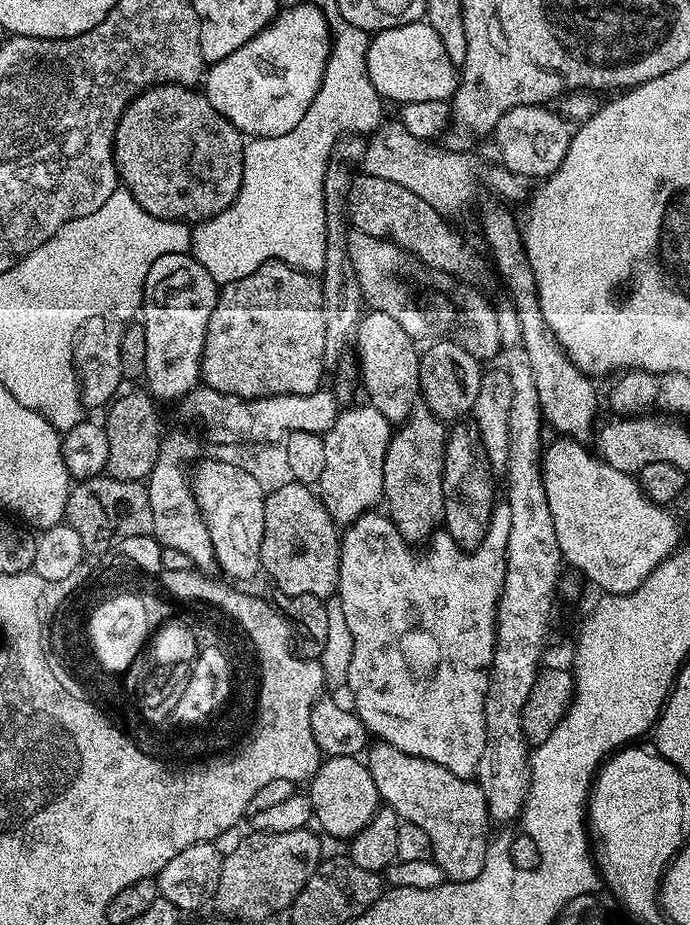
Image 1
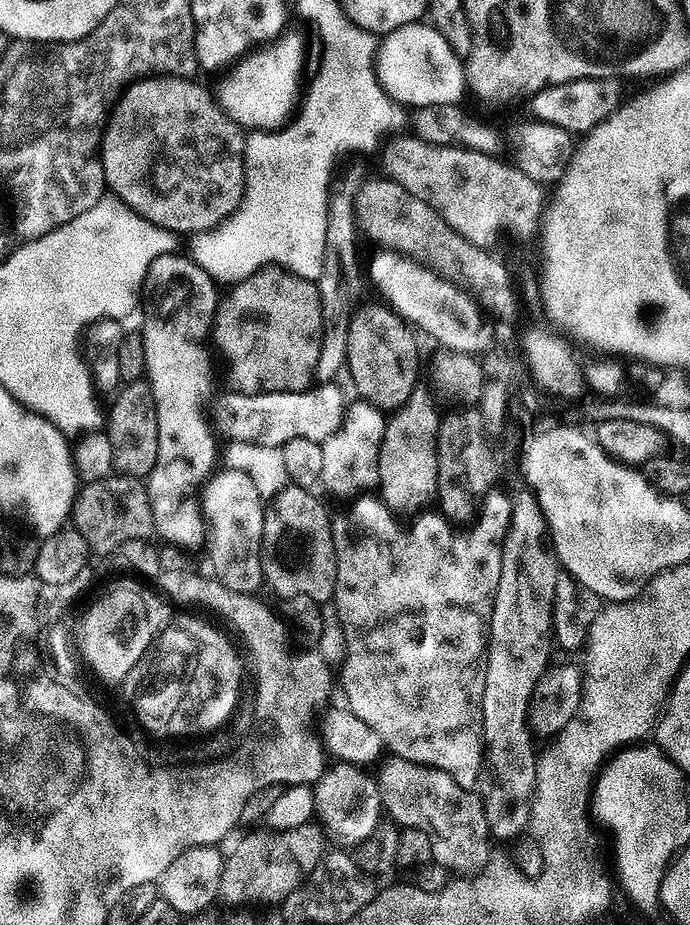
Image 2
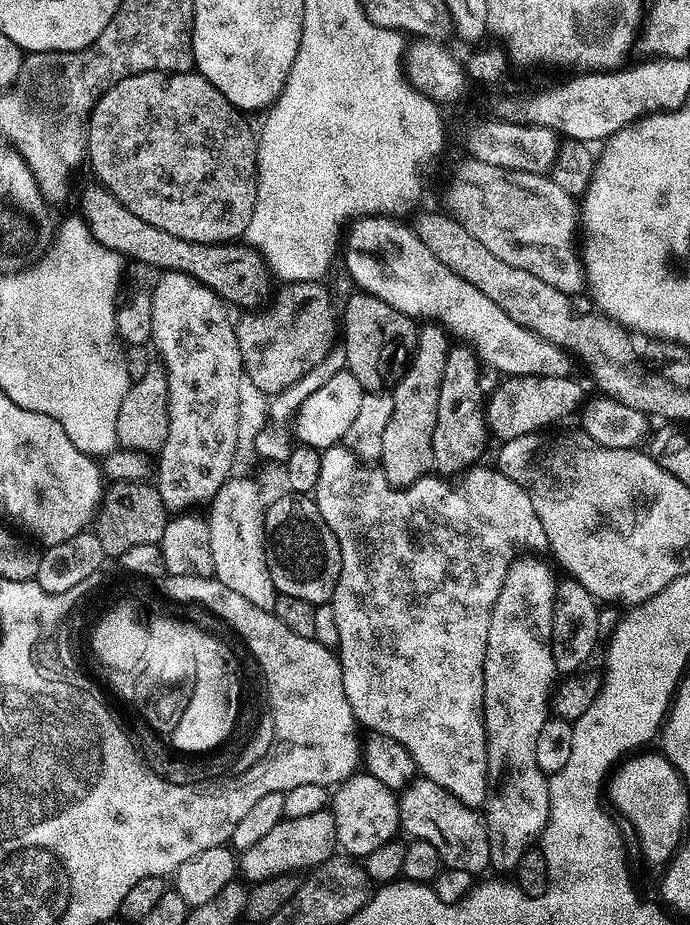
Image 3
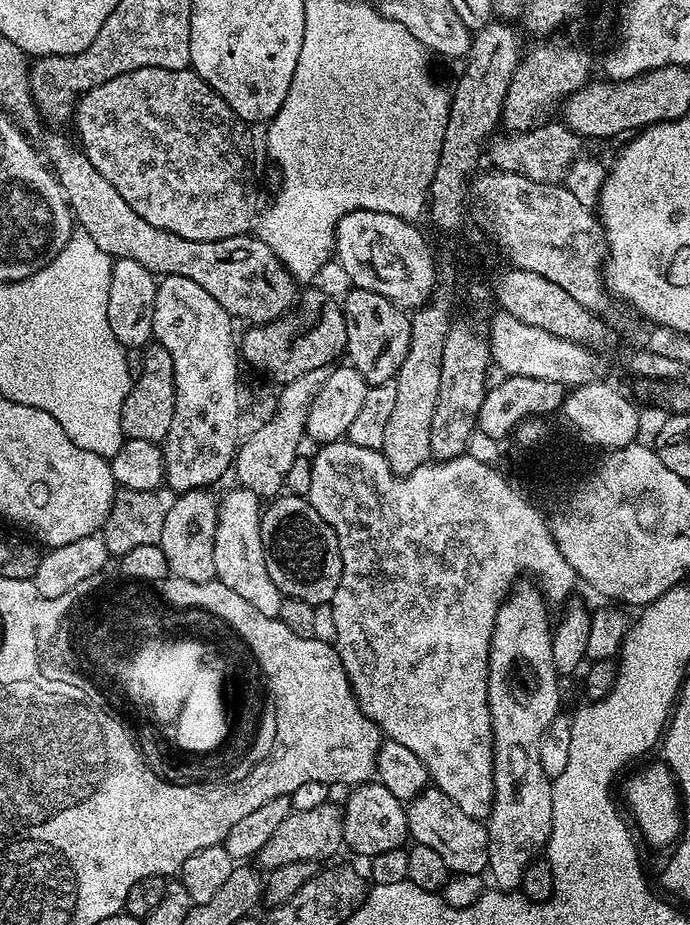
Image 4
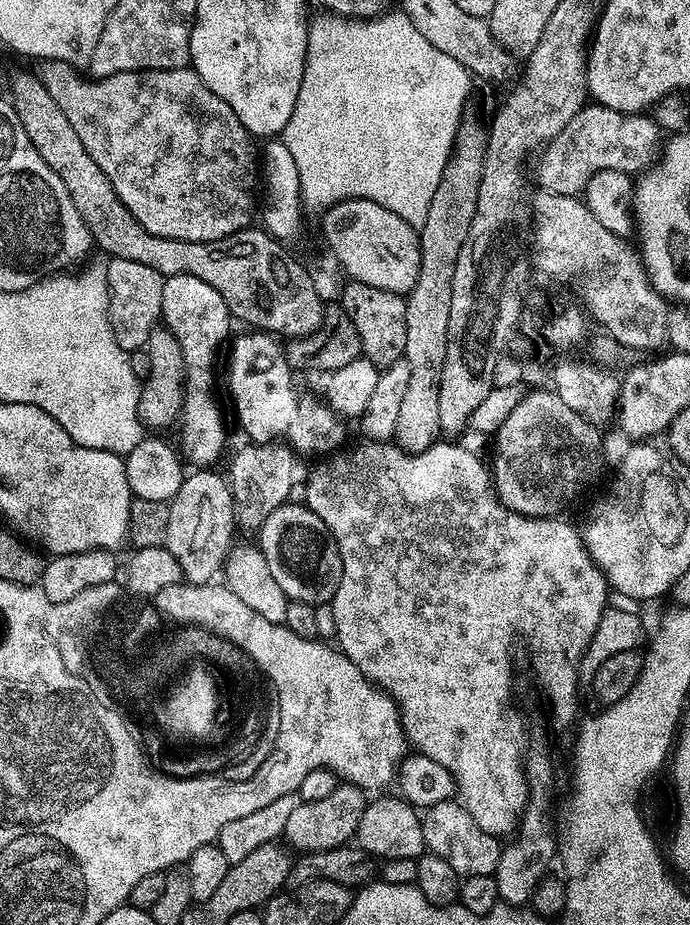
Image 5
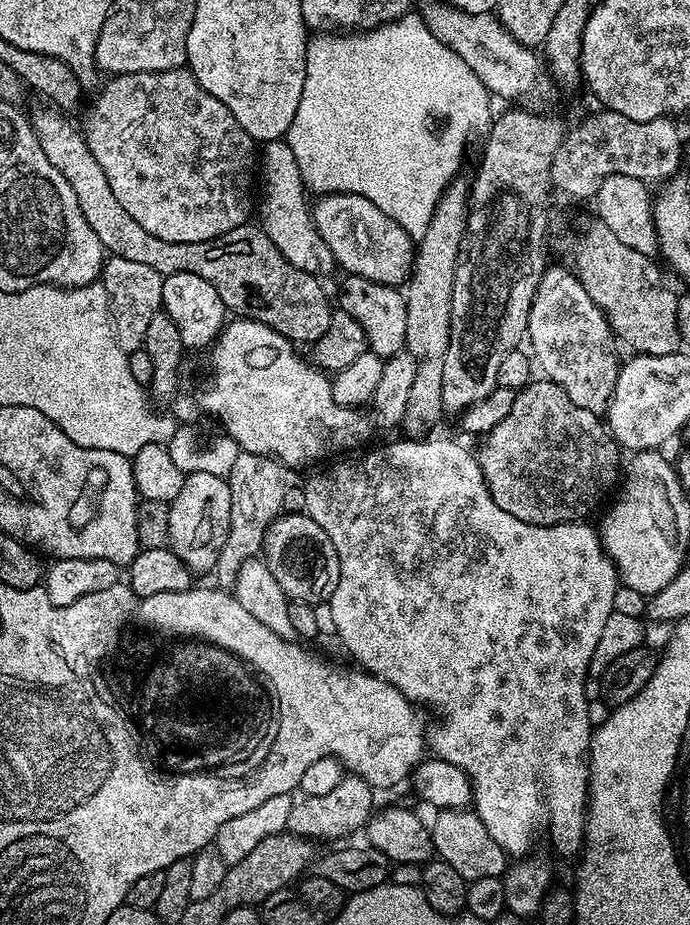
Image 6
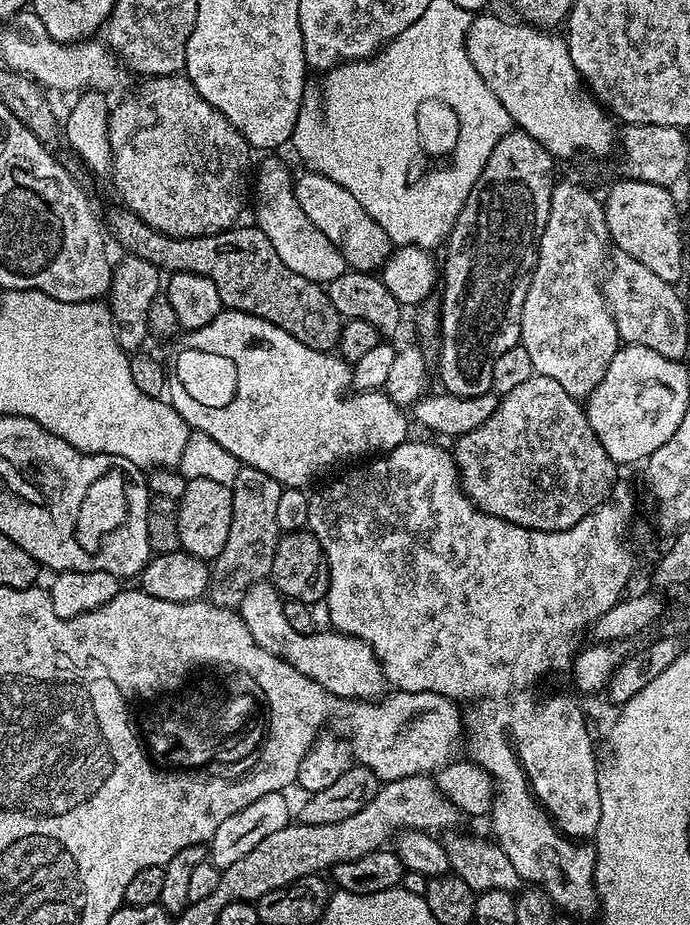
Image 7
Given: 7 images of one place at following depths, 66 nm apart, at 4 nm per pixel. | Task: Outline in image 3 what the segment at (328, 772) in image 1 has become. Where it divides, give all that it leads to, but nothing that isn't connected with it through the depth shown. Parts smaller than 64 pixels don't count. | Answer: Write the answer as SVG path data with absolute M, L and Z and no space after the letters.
M367 770L357 771L347 780L341 780L339 784L335 785L330 796L330 811L334 818L337 845L352 858L368 856L370 850L378 850L378 846L397 839L398 833L401 831L400 803L397 793L382 782L378 782L378 778L374 778Z

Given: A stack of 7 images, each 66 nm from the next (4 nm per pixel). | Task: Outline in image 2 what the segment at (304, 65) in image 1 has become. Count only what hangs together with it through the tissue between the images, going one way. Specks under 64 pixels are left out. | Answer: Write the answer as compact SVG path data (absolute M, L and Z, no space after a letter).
M287 31L271 46L257 51L235 69L236 77L226 81L220 92L218 91L219 102L228 116L234 118L241 128L275 130L285 123L293 111L301 87L300 70L303 66L304 40L298 33Z

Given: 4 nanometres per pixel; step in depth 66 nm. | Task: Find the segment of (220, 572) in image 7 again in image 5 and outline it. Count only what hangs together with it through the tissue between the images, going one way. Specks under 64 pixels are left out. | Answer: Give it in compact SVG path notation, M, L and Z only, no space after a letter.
M280 440L252 442L237 452L228 478L241 525L258 528L278 506L289 501L290 490L307 481L308 468L297 459L295 449Z

